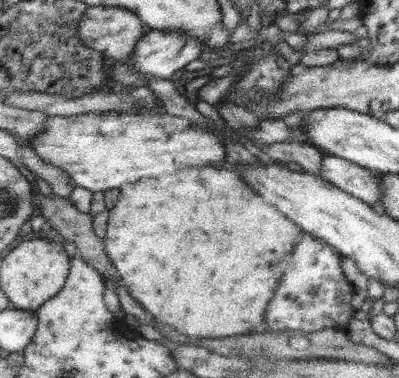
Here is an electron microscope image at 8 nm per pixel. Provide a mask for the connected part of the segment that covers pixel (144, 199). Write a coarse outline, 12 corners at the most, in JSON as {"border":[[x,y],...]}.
{"border":[[238,170],[123,185],[105,248],[191,339],[264,328],[302,227]]}

